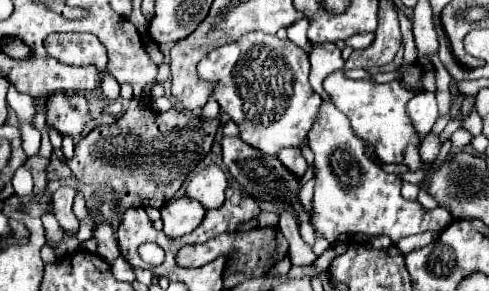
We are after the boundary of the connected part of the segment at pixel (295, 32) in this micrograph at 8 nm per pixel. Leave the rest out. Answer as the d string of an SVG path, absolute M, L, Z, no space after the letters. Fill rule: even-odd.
M306 18L294 22L294 24L288 28L288 40L292 40L294 44L298 44L304 52L310 52L310 42L308 42L308 38L306 38L306 30L308 30L308 20L306 20Z

